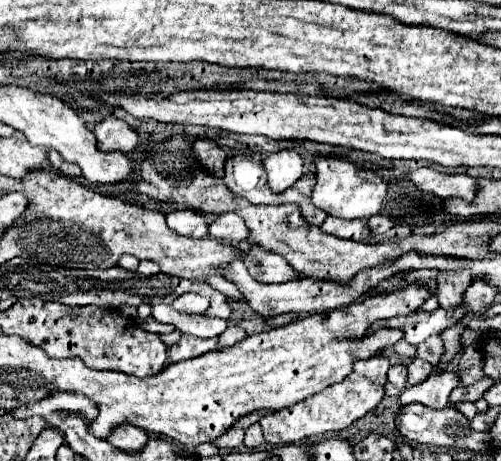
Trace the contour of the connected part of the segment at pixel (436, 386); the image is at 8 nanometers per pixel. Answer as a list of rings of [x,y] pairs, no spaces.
[[[441,371],[441,373],[433,373],[427,381],[407,387],[401,397],[399,403],[407,405],[407,403],[421,403],[433,409],[445,409],[449,403],[449,395],[451,391],[461,383],[459,375],[453,371]]]

